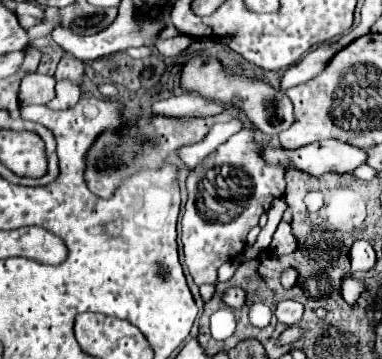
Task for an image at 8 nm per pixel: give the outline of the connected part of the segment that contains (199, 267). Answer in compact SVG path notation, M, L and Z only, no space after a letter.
M249 128L233 134L187 176L189 200L181 220L181 242L185 264L197 286L217 280L219 266L243 252L249 230L257 226L259 216L269 210L271 202L285 192L283 168L267 166L259 158L253 134Z

